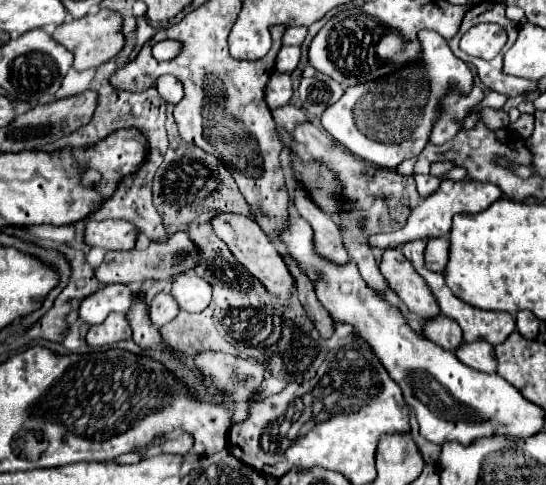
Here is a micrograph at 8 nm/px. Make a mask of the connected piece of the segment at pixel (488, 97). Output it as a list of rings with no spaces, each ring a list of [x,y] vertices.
[[[489,91],[485,94],[484,99],[473,108],[471,113],[477,113],[485,107],[491,107],[496,110],[502,109],[503,105],[506,103],[508,97],[497,93],[495,91]]]

